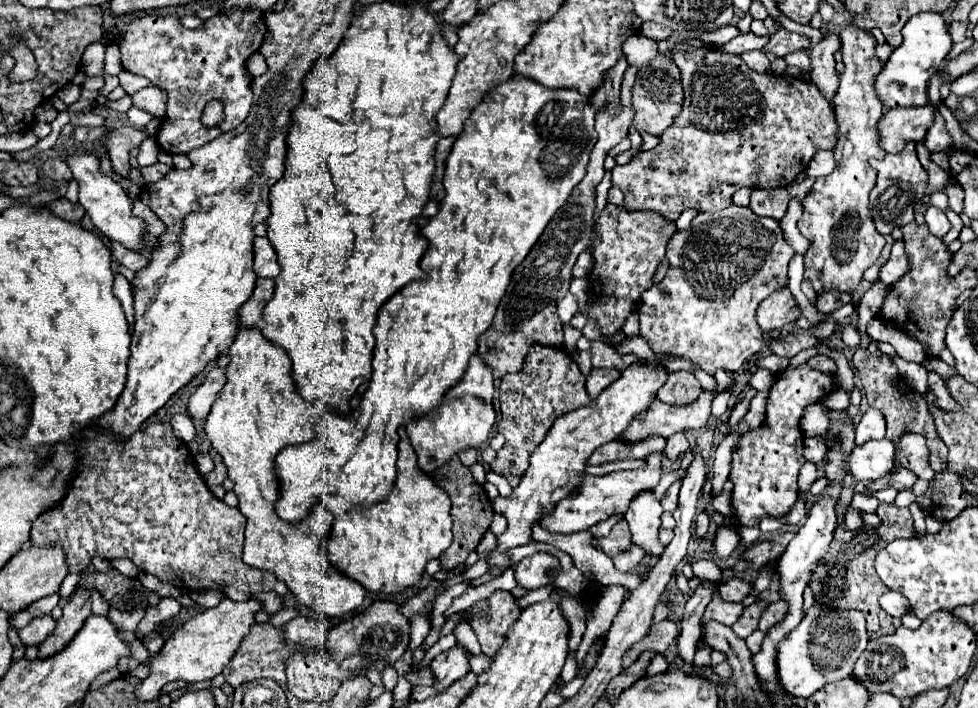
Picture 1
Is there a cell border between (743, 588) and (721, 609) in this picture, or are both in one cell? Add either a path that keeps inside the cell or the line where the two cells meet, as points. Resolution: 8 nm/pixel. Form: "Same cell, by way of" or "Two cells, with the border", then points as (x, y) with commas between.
Two cells, with the border (717, 585), (719, 587), (720, 594), (722, 595), (722, 598), (724, 600), (742, 603)

